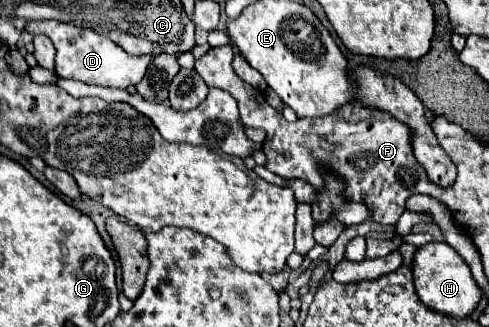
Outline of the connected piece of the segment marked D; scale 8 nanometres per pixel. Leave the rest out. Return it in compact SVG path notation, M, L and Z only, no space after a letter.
M27 22L25 30L29 34L43 34L51 38L57 58L55 58L55 74L61 78L81 80L87 84L97 86L111 86L111 88L127 88L141 82L141 78L147 72L147 66L151 62L151 56L129 56L121 46L111 42L109 38L103 38L87 28L63 24L63 22Z

